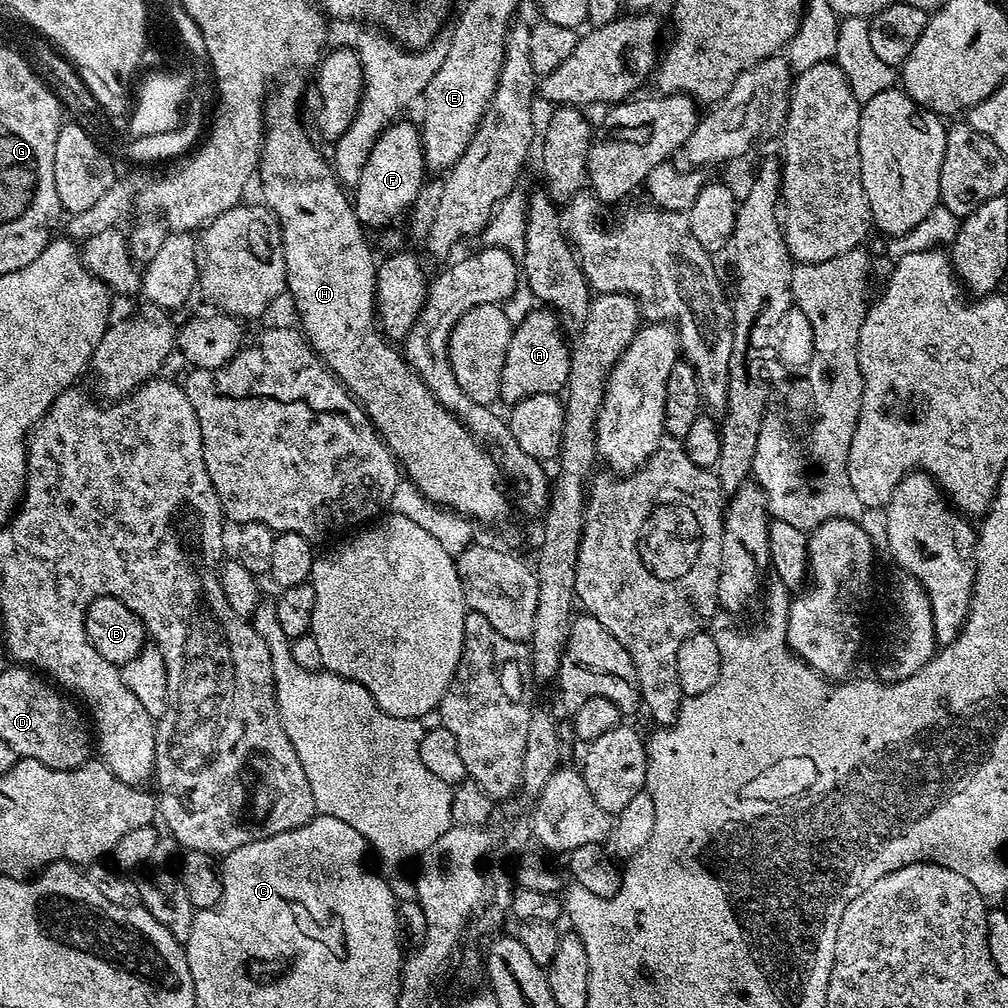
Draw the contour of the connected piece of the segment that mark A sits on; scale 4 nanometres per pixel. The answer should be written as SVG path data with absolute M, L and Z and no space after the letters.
M543 306L533 307L532 312L513 327L510 346L506 346L506 362L502 362L499 399L505 400L505 405L514 405L534 394L560 394L565 391L570 370L570 348L567 343L564 345L563 334L555 312Z

